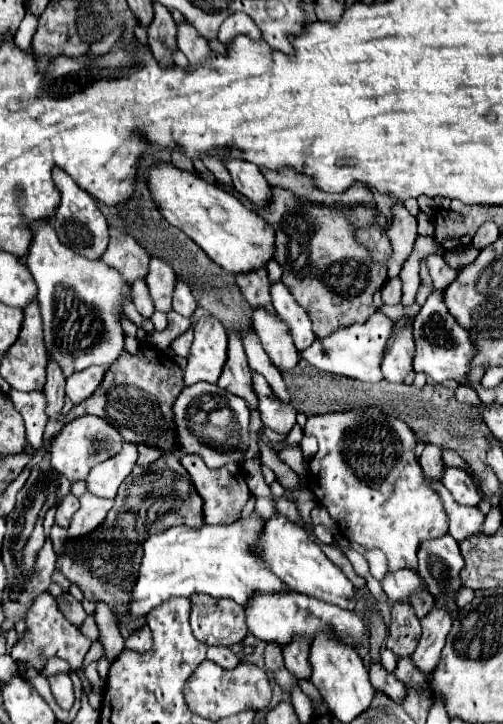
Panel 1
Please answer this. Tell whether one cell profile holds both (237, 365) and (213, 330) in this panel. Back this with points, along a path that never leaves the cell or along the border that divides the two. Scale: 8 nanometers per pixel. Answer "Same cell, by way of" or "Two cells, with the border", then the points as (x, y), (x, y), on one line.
Two cells, with the border (217, 384), (227, 359), (228, 331)

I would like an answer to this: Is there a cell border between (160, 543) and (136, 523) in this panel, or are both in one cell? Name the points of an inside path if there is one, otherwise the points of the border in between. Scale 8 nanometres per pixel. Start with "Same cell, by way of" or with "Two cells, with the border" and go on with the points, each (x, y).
Two cells, with the border (132, 590), (136, 584), (141, 560), (143, 559), (143, 544), (148, 537), (179, 524), (187, 525), (187, 528), (200, 528), (205, 524)

